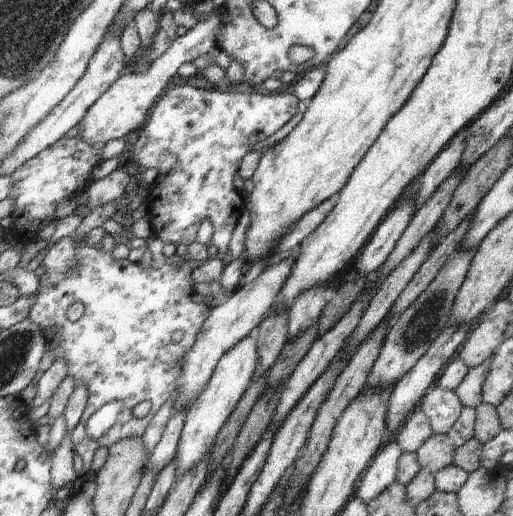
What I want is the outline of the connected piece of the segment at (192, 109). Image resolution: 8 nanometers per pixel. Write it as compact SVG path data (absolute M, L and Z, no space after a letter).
M182 82L169 87L151 108L149 121L140 127L139 138L133 145L134 160L141 167L157 169L157 177L146 197L147 217L153 237L161 239L164 244L188 246L195 242L201 223L209 219L213 225L211 243L219 252L227 253L233 229L246 210L246 202L233 184L239 164L257 141L277 133L297 113L297 105L299 101L294 94L284 92L269 96L263 93L241 93L232 87L215 91L195 88Z

